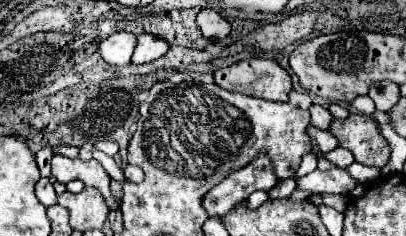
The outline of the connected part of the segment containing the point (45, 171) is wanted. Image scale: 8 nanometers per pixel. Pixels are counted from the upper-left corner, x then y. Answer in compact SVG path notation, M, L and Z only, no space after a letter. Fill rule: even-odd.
M41 148L37 154L35 154L35 162L37 162L37 168L39 168L39 172L41 172L41 176L51 176L51 158L53 158L53 154L51 154L51 148Z

